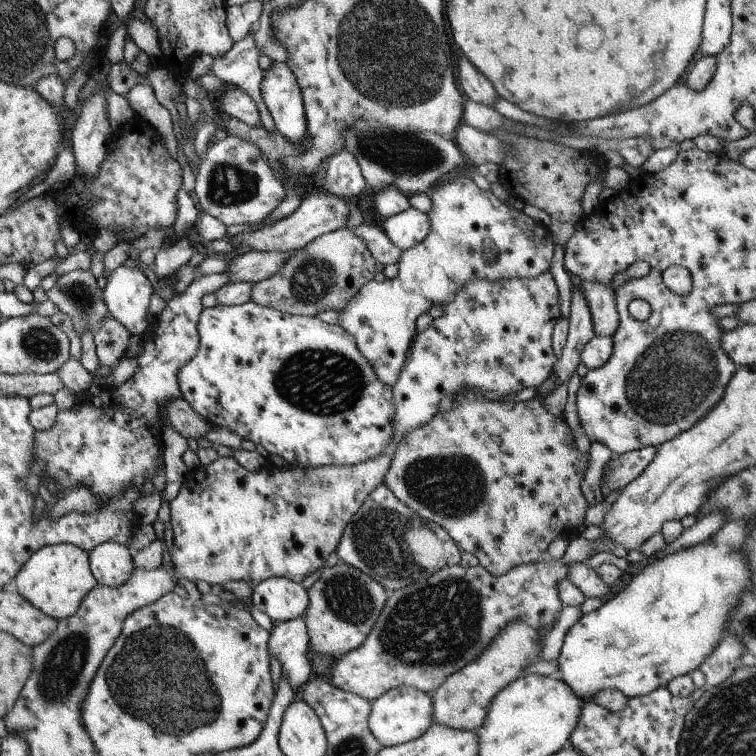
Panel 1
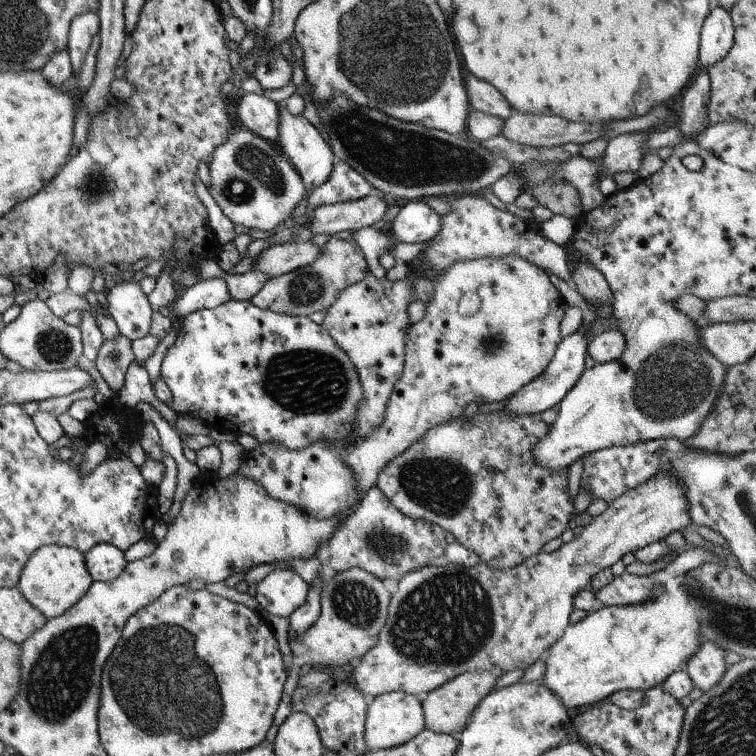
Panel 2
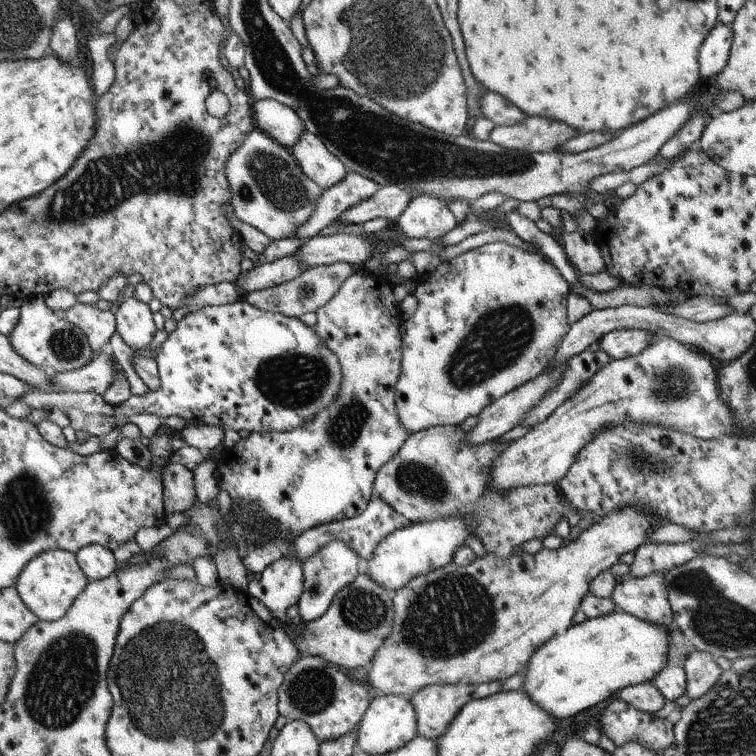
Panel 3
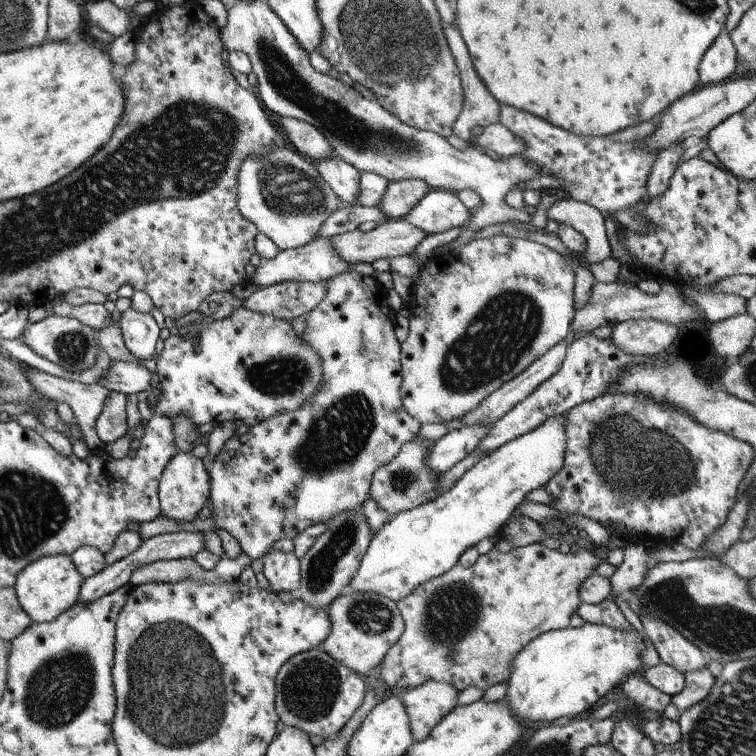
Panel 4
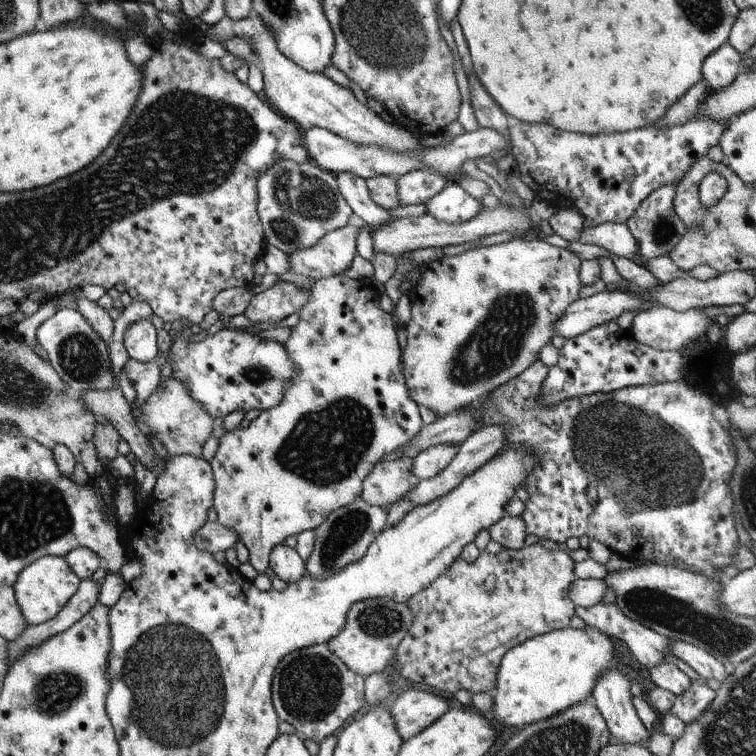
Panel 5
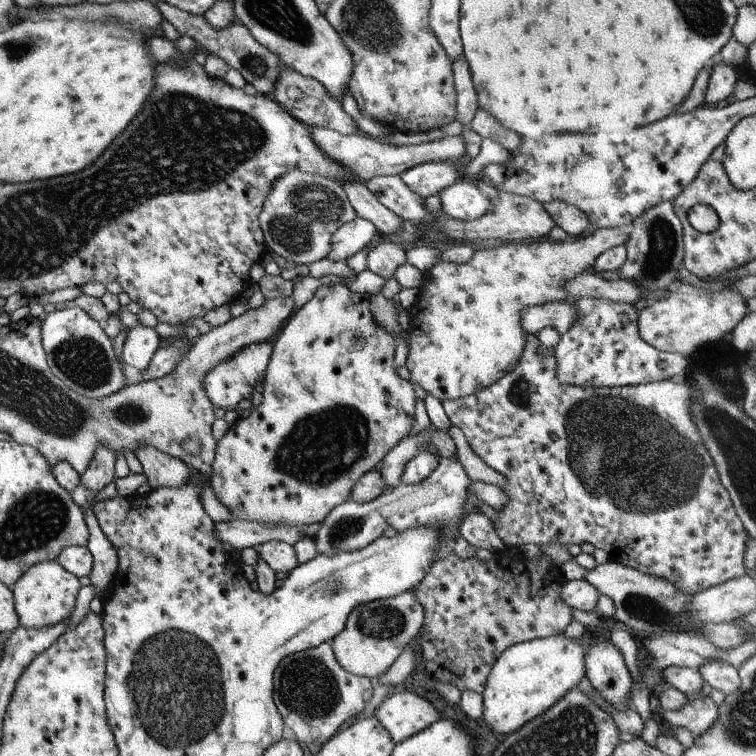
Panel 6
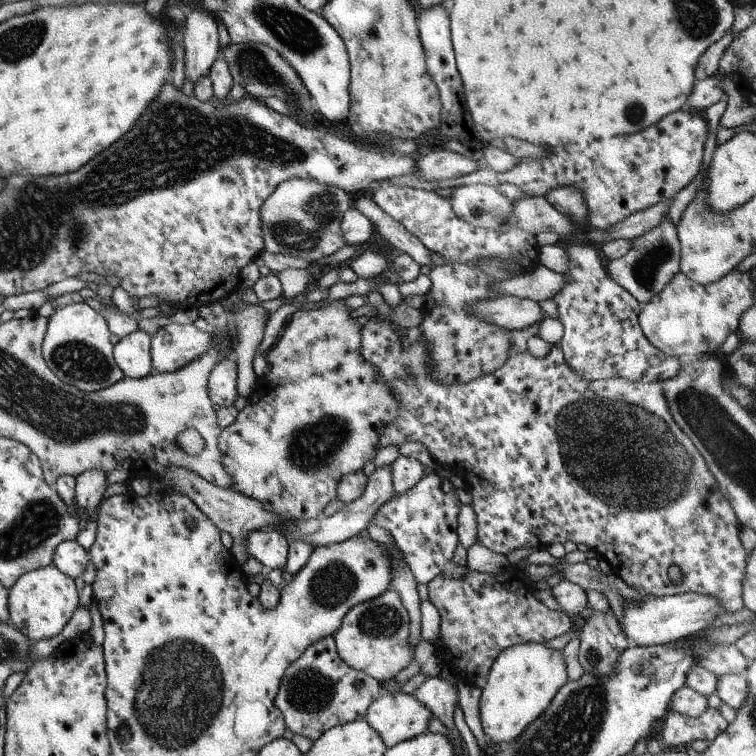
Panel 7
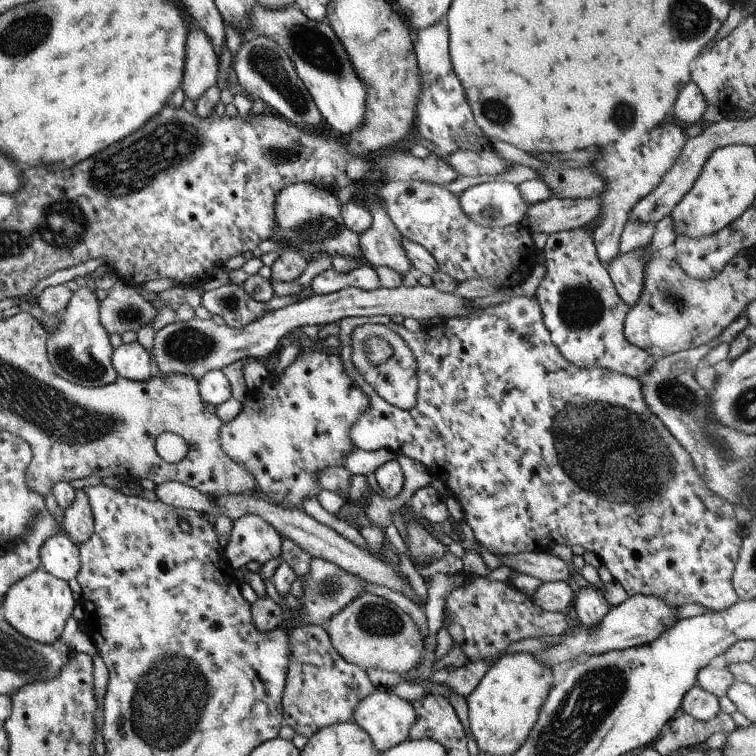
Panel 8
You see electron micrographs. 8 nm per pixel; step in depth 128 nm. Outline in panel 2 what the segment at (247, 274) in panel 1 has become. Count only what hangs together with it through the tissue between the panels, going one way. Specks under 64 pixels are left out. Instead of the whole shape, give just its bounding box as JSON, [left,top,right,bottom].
[251,240,320,278]

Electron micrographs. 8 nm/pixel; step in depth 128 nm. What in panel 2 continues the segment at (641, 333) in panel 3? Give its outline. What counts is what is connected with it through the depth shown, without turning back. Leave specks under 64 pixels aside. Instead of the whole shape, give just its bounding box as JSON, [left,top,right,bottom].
[586,328,625,364]

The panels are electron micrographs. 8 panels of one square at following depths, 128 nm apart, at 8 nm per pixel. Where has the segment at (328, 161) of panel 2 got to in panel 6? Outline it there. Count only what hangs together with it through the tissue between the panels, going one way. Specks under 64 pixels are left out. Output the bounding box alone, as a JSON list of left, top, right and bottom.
[340,179,401,236]

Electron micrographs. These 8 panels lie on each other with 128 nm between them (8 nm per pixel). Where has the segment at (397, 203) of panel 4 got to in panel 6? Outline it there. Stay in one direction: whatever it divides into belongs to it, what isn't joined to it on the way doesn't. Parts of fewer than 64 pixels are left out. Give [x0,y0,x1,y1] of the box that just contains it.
[399,162,458,200]

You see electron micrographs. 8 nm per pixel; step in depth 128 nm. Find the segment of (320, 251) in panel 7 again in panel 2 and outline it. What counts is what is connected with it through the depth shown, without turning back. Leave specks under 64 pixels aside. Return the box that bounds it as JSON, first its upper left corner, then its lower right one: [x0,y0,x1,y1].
[206,125,305,232]

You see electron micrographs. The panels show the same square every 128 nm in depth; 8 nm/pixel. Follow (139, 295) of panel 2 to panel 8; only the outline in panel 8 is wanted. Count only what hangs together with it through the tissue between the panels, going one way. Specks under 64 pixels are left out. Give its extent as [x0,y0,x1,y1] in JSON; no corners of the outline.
[111,342,153,382]

